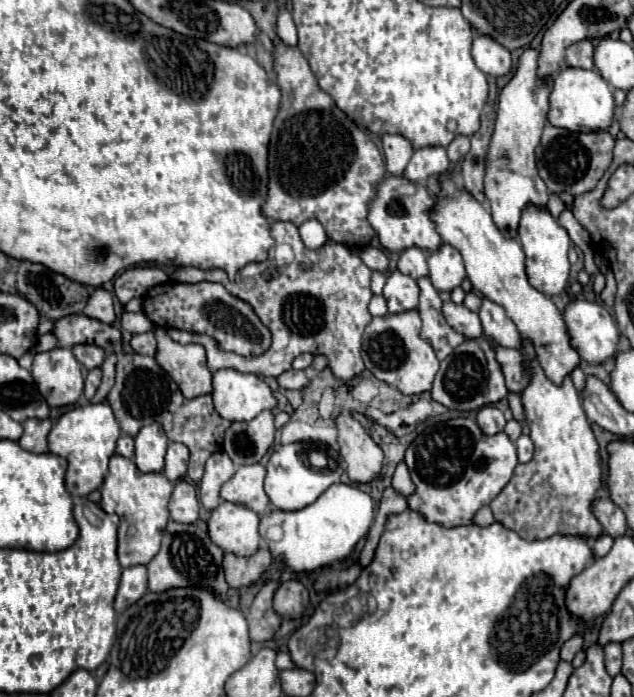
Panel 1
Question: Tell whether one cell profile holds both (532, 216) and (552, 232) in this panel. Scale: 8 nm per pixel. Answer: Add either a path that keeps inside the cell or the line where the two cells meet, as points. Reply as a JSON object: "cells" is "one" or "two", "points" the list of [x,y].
{"cells":"one","points":[[541,224]]}

